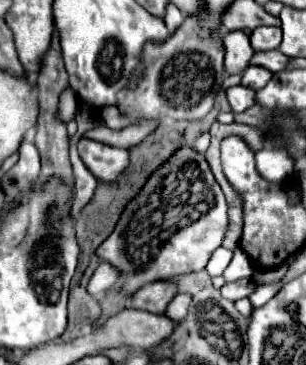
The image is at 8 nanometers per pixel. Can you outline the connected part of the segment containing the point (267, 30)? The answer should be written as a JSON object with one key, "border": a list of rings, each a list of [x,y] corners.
{"border":[[[257,27],[251,33],[251,47],[255,51],[271,51],[281,43],[281,27]]]}

